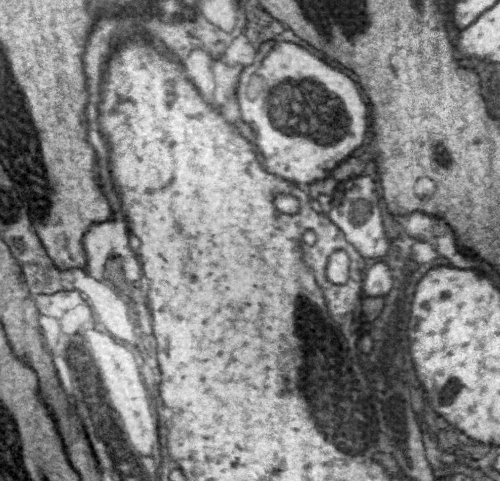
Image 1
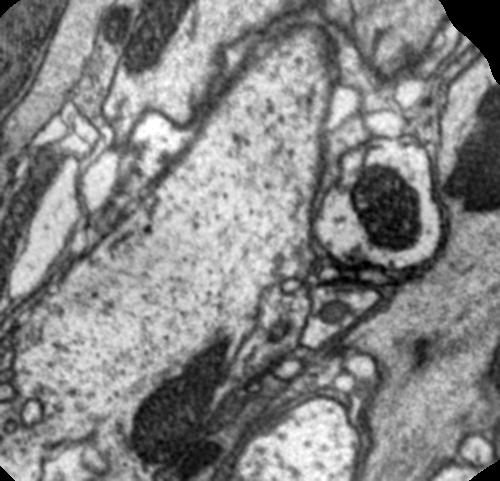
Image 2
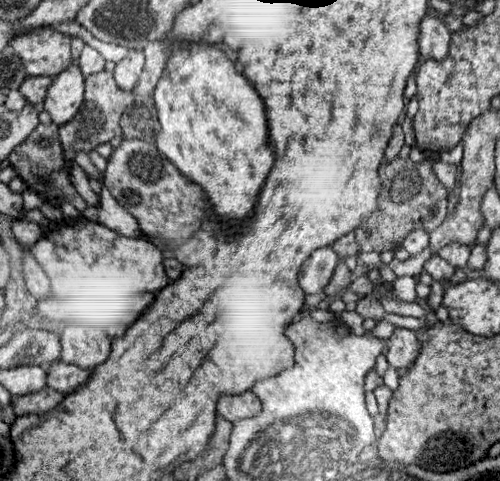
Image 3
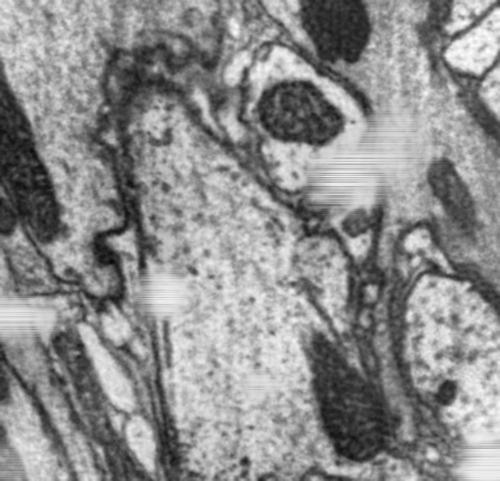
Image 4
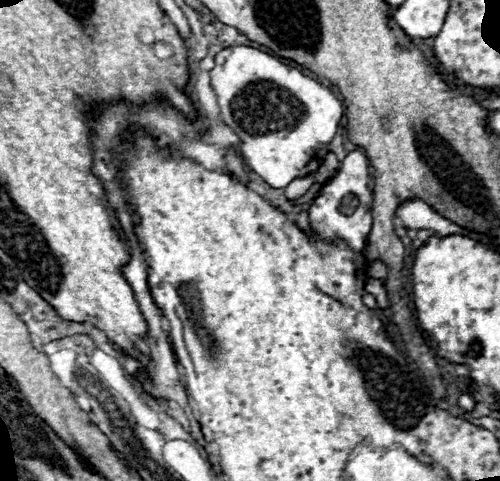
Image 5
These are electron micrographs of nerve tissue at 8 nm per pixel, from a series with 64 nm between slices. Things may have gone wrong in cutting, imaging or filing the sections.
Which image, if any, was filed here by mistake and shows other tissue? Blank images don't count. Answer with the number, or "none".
3

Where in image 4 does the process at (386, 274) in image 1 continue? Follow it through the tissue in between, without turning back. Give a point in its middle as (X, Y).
(370, 294)

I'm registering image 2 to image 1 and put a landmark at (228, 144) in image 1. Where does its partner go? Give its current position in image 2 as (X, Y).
(313, 166)

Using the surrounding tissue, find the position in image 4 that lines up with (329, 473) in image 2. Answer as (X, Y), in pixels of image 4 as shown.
(482, 322)

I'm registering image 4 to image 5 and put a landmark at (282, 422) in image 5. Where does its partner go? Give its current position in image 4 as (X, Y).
(242, 425)

